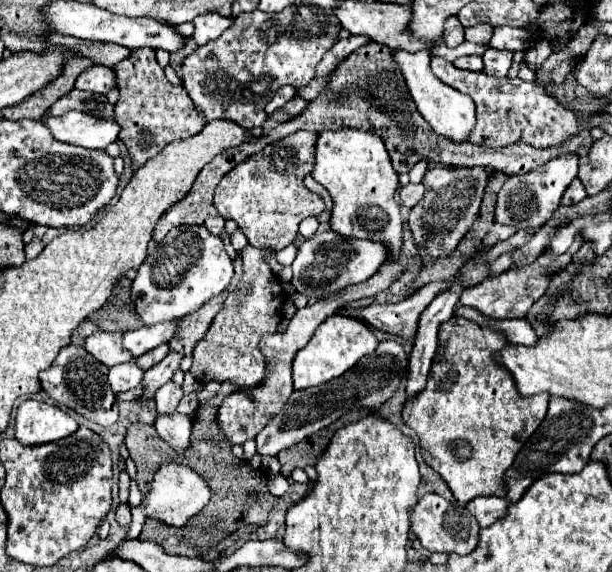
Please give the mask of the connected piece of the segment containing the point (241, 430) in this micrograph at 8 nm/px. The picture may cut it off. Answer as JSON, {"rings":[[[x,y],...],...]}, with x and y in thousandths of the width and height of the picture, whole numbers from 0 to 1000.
{"rings":[[[552,514],[539,517],[539,521],[529,521],[529,524],[520,524],[520,528],[500,535],[493,542],[484,542],[480,556],[474,559],[474,573],[464,584],[438,584],[438,587],[428,591],[428,615],[435,622],[435,643],[441,647],[438,661],[435,661],[435,671],[402,678],[402,682],[389,682],[389,685],[376,689],[356,717],[359,748],[366,752],[369,766],[379,776],[399,776],[402,769],[418,766],[418,759],[428,752],[428,745],[435,745],[435,738],[441,738],[441,731],[451,727],[461,717],[461,710],[474,696],[474,685],[480,682],[477,678],[477,629],[480,629],[480,619],[487,612],[493,612],[503,601],[503,594],[510,591],[513,577],[536,552],[549,549],[559,535],[562,535],[562,528]]]}

